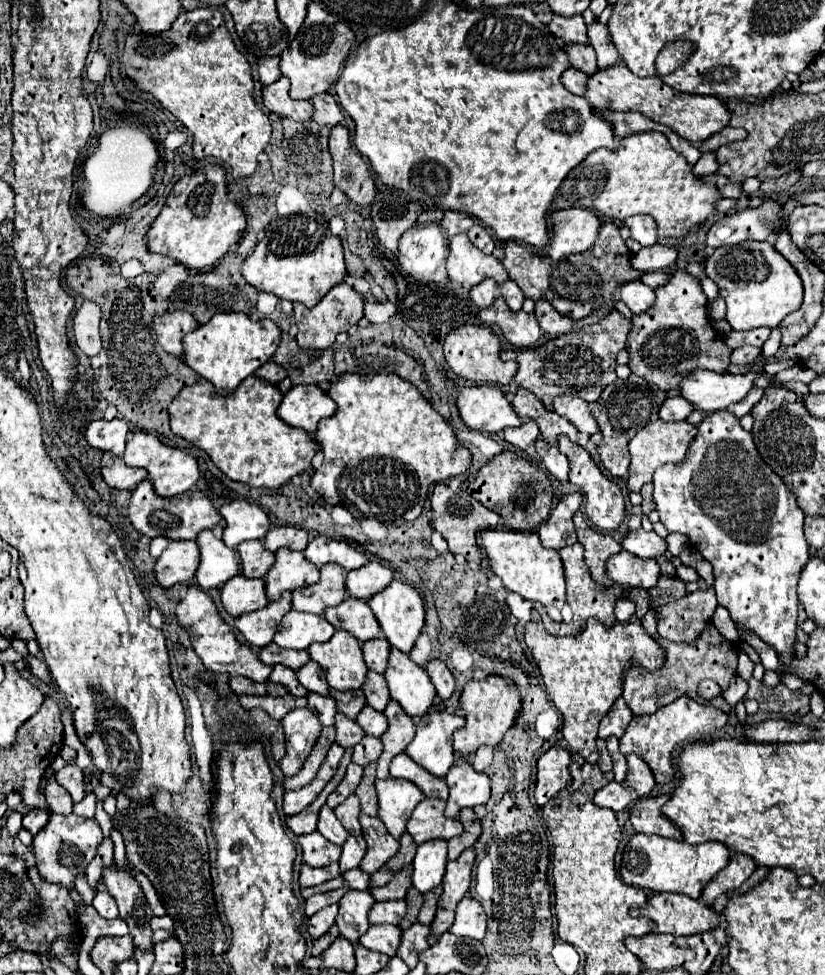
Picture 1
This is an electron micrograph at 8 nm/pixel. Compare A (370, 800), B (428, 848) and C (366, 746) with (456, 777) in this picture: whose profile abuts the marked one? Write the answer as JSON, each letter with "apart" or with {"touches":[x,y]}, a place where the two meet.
{"A":"apart","B":"apart","C":"apart"}

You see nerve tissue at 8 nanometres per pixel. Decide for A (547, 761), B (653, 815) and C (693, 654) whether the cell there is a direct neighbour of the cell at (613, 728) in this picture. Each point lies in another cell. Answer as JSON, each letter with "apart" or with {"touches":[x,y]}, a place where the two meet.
{"A":"apart","B":"apart","C":{"touches":[627,705]}}

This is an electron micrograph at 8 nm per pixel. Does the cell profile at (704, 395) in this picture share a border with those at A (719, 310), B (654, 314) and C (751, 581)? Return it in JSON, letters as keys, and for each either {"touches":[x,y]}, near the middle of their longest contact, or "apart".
{"A":"apart","B":{"touches":[700,367]},"C":{"touches":[717,411]}}

